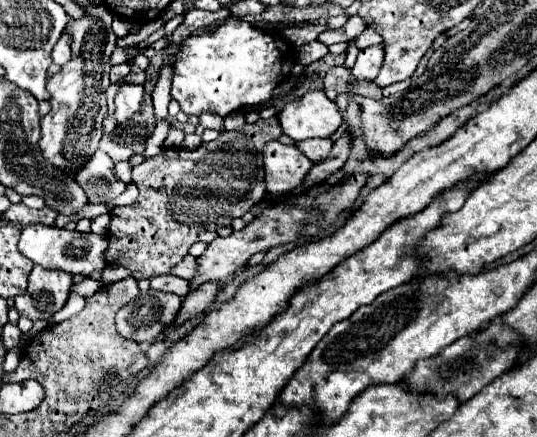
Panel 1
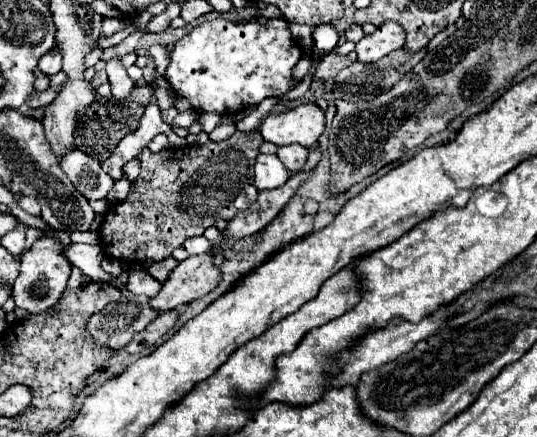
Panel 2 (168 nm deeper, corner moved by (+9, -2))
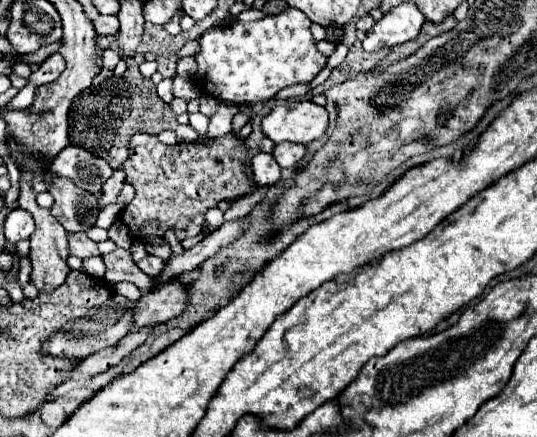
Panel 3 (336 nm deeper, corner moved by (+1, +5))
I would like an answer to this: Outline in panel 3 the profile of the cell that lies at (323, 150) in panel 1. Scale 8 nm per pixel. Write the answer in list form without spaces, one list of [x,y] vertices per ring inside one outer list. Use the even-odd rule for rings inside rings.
[[[278,143],[274,147],[272,155],[282,169],[288,169],[288,167],[298,165],[298,161],[306,155],[306,147],[298,145],[298,143]]]

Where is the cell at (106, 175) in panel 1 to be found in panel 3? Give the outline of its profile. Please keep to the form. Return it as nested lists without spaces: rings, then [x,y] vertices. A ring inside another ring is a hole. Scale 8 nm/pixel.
[[[68,145],[66,149],[62,149],[54,157],[50,169],[56,175],[70,177],[80,189],[86,189],[90,193],[102,191],[102,185],[112,175],[112,167],[104,159],[76,145]]]

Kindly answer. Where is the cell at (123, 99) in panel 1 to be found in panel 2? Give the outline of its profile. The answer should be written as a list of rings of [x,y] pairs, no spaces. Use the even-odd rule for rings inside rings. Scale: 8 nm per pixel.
[[[112,58],[106,62],[106,72],[108,72],[108,80],[112,86],[112,94],[116,98],[124,98],[132,92],[134,82],[130,80],[130,76],[126,74],[126,68],[122,66],[120,58]]]

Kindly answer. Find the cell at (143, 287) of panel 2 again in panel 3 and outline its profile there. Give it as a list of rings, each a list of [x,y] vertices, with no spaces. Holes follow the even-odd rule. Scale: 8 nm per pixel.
[[[116,247],[114,251],[103,255],[102,258],[106,266],[104,279],[108,283],[116,284],[121,281],[130,281],[144,293],[154,289],[154,285],[156,285],[154,277],[146,277],[146,273],[142,273],[136,267],[129,250]]]

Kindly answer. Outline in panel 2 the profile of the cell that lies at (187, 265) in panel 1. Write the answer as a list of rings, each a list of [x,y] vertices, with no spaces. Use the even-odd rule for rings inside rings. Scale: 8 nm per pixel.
[[[166,258],[166,260],[160,260],[160,262],[154,262],[150,268],[148,268],[148,274],[154,276],[156,280],[166,280],[166,276],[172,272],[172,268],[176,266],[178,262],[174,258]]]

